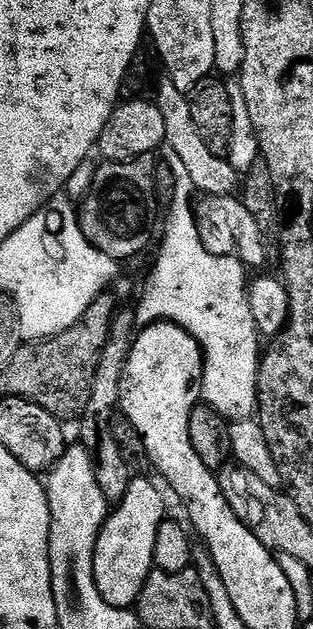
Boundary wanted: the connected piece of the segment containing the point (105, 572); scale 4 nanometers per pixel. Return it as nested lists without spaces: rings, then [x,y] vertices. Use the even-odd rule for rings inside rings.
[[[139,476],[129,483],[129,491],[108,512],[95,544],[93,575],[101,599],[116,609],[130,610],[136,604],[147,576],[153,572],[153,543],[157,539],[157,527],[164,519],[163,497],[158,487]]]

